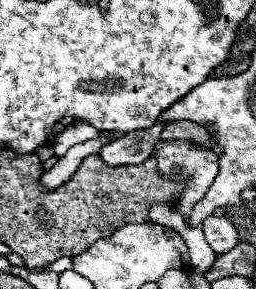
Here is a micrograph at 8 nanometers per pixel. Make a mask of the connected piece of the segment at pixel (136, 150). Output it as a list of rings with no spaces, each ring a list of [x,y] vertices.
[[[155,123],[149,129],[139,129],[133,133],[125,133],[123,137],[117,137],[103,145],[101,157],[107,165],[117,167],[117,165],[137,165],[143,163],[159,143],[163,123]]]

